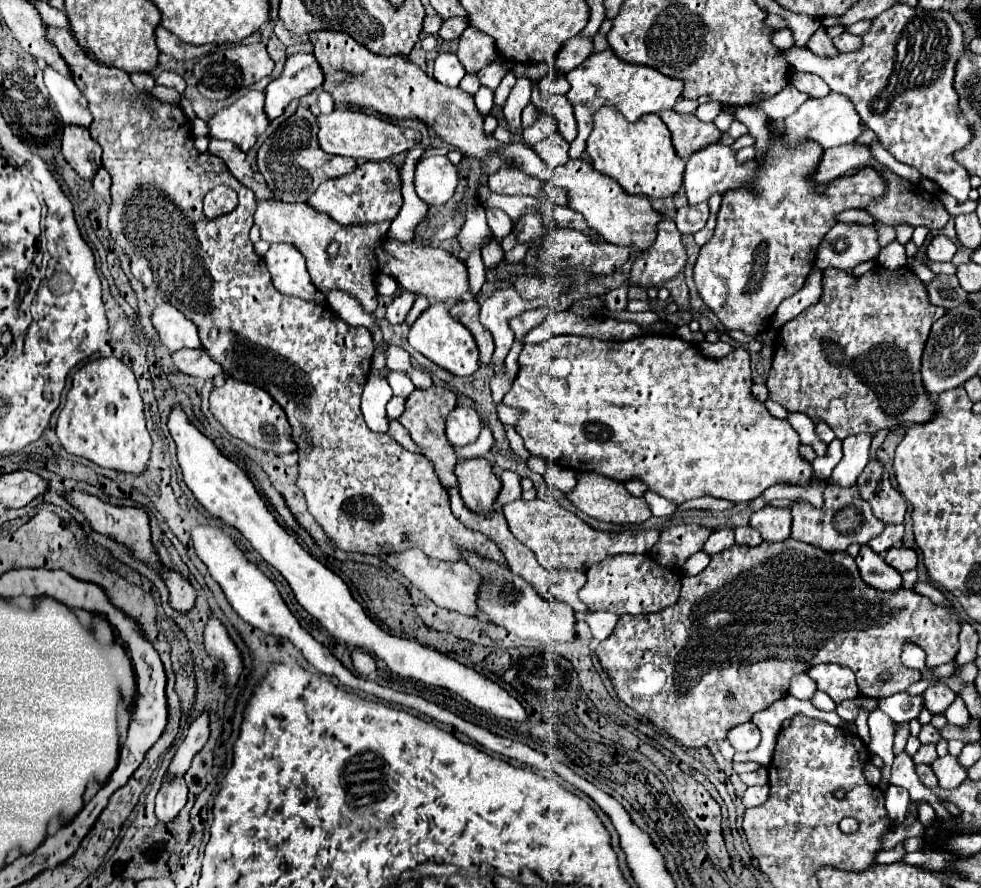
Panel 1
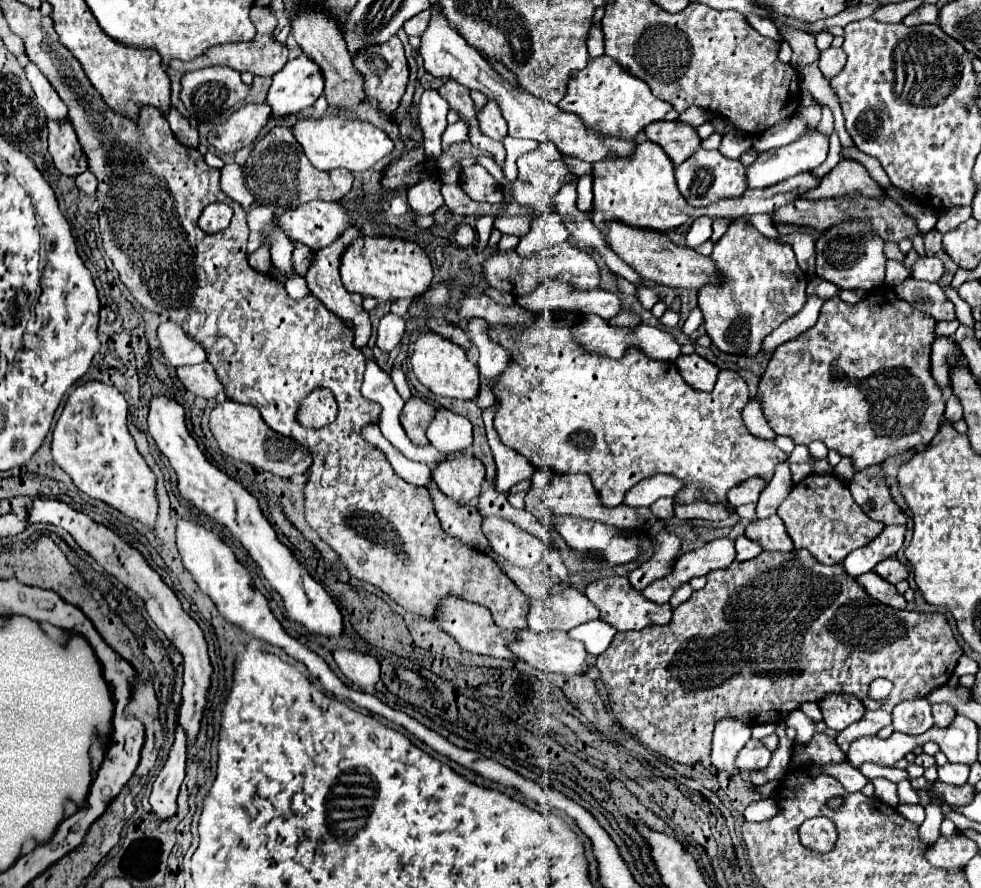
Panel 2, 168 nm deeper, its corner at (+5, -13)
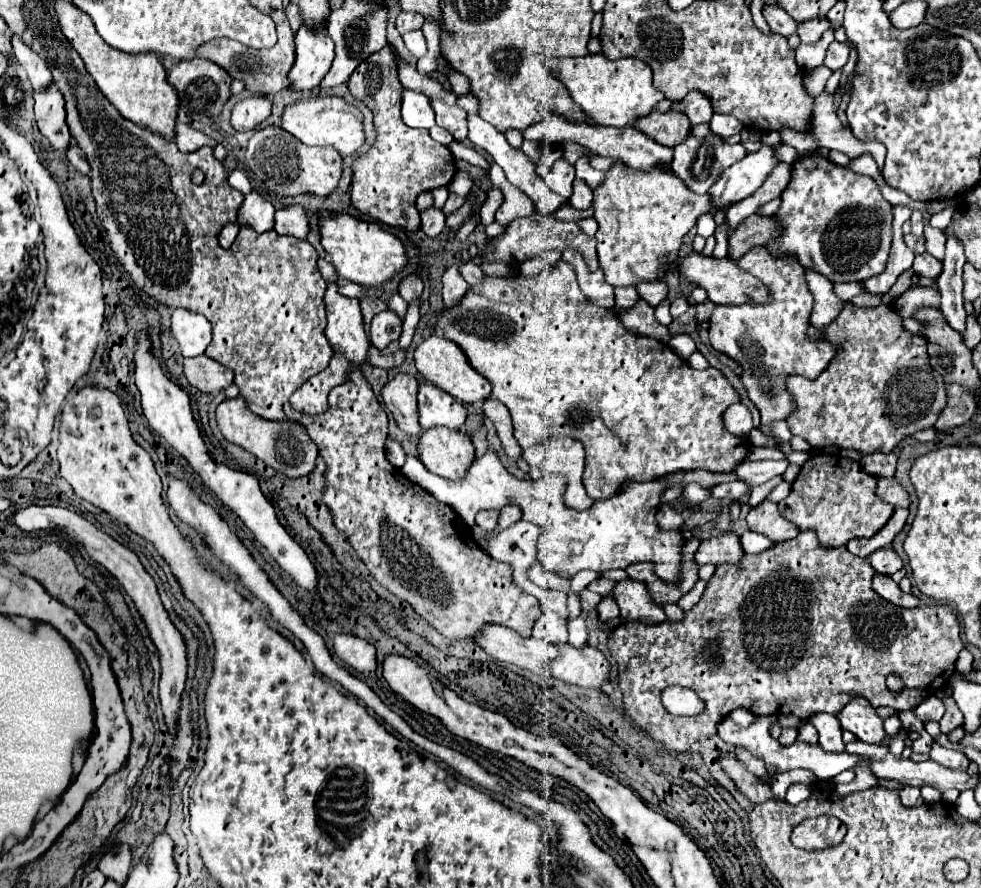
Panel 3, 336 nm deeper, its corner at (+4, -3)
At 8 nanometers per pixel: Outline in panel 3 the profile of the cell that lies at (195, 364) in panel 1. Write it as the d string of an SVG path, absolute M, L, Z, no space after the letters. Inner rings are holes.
M206 355L184 359L184 375L192 387L212 395L226 389L234 381L234 373L228 367L220 365L218 361Z

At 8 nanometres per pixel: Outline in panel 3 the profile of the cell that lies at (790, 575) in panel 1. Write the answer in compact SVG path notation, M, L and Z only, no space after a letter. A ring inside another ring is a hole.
M808 529L802 531L798 537L794 537L792 541L784 541L784 543L776 543L772 549L758 553L758 555L744 555L744 559L736 565L718 565L714 577L708 581L708 587L700 599L700 603L686 613L684 621L680 623L660 623L660 625L642 625L640 621L630 621L630 623L620 623L614 633L608 639L608 649L612 653L612 657L618 663L618 685L622 689L622 701L624 701L624 711L634 719L634 723L646 731L648 735L652 735L652 739L660 741L668 751L688 751L690 743L700 739L700 737L710 737L716 735L716 723L720 723L720 719L724 719L728 713L732 713L738 707L744 707L748 711L752 711L754 715L796 715L800 719L806 719L816 715L816 713L830 713L830 715L838 715L844 709L844 703L850 703L854 697L864 697L870 701L872 707L890 707L894 711L906 711L906 709L914 709L920 699L932 697L938 689L946 687L946 683L950 681L950 677L954 675L956 667L956 659L958 653L964 649L964 643L960 639L960 623L958 617L954 613L954 609L950 605L932 605L932 607L916 607L916 609L902 609L902 607L892 607L892 603L880 599L880 595L876 595L872 591L872 577L874 577L874 569L866 563L866 559L860 559L856 555L850 555L850 551L846 547L834 547L834 549L824 549L816 537L816 531ZM888 673L896 673L902 677L902 681L906 683L904 691L900 693L890 693L886 689L886 675ZM670 685L684 685L688 689L692 689L706 705L704 713L694 715L694 717L684 717L684 715L672 715L670 711L664 709L660 697L662 691Z

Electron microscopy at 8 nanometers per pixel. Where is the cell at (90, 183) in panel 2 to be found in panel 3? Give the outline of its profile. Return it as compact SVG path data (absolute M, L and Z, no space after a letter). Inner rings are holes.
M70 141L68 149L66 149L66 157L68 157L68 161L74 165L74 169L76 169L76 171L80 171L82 175L88 175L90 167L88 167L86 155L84 155L84 151L76 145L76 141Z

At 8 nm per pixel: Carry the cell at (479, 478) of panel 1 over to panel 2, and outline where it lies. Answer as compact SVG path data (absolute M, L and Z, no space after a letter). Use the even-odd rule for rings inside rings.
M453 455L453 459L435 465L433 481L457 505L471 505L483 493L485 467L475 457Z

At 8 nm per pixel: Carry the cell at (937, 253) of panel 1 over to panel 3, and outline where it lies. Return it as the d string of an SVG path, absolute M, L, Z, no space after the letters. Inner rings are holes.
M930 253L924 255L916 255L914 259L914 273L920 277L928 277L928 279L938 279L942 273L942 261L934 259Z

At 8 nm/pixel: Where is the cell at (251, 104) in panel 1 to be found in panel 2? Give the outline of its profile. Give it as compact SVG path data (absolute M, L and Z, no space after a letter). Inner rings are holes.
M243 105L231 117L209 133L209 143L221 153L237 153L239 149L251 145L259 131L267 125L271 107L263 105Z

